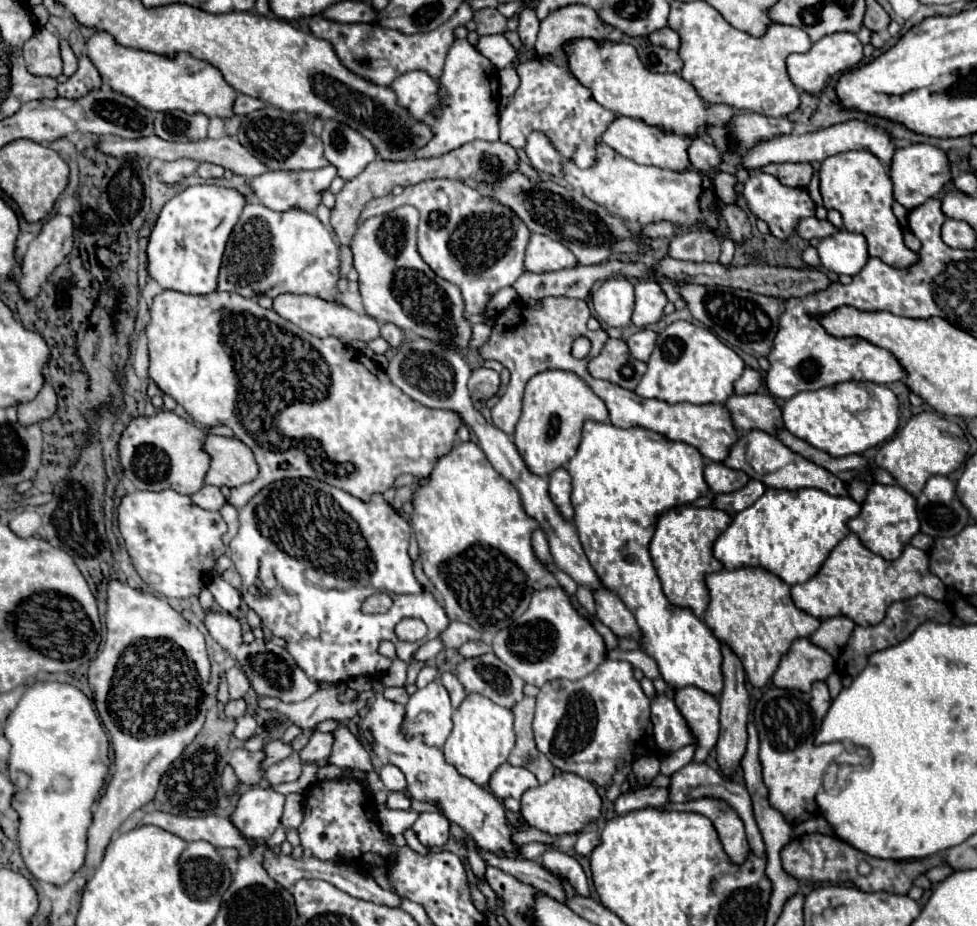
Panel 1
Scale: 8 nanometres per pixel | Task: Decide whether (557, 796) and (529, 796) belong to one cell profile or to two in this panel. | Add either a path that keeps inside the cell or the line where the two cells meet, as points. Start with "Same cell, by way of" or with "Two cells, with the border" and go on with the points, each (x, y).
Same cell, by way of (543, 794)

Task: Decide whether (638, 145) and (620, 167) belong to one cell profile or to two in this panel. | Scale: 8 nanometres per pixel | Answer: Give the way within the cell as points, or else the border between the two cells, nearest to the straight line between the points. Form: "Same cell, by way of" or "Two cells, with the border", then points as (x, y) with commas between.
Two cells, with the border (600, 140), (604, 144), (611, 146), (624, 158), (633, 160), (636, 164), (670, 169)

